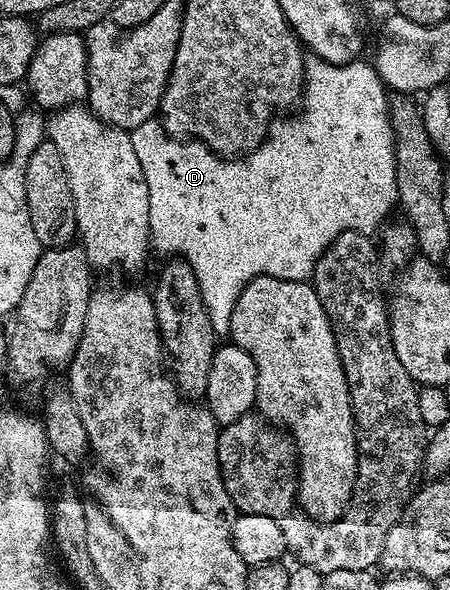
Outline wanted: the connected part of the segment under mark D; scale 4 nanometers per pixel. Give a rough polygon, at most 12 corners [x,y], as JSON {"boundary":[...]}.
{"boundary":[[312,59],[242,158],[130,129],[152,249],[216,337],[396,211],[374,63]]}

